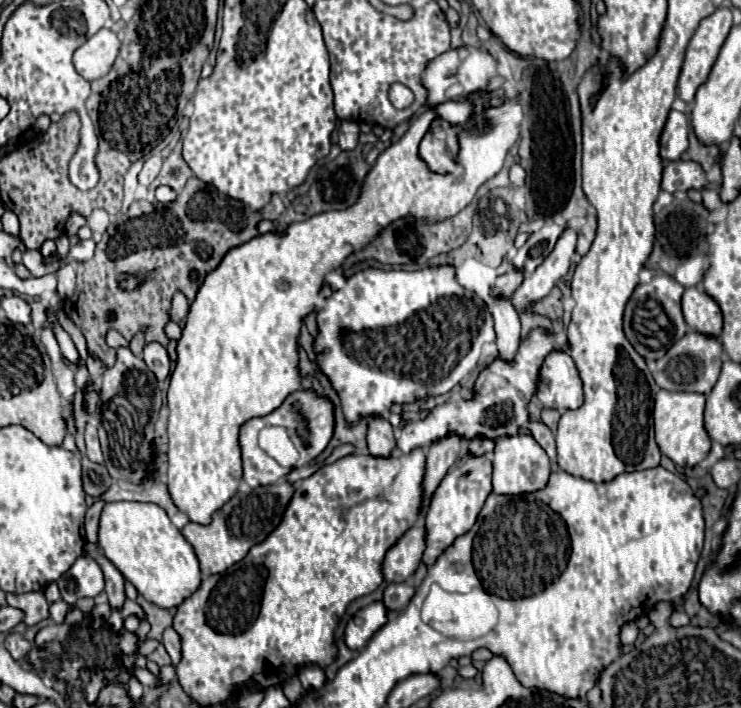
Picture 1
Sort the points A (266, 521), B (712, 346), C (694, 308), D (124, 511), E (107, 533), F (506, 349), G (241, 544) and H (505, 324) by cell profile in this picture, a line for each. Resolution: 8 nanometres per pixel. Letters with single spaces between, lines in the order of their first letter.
A G
B
C
D E
F H

